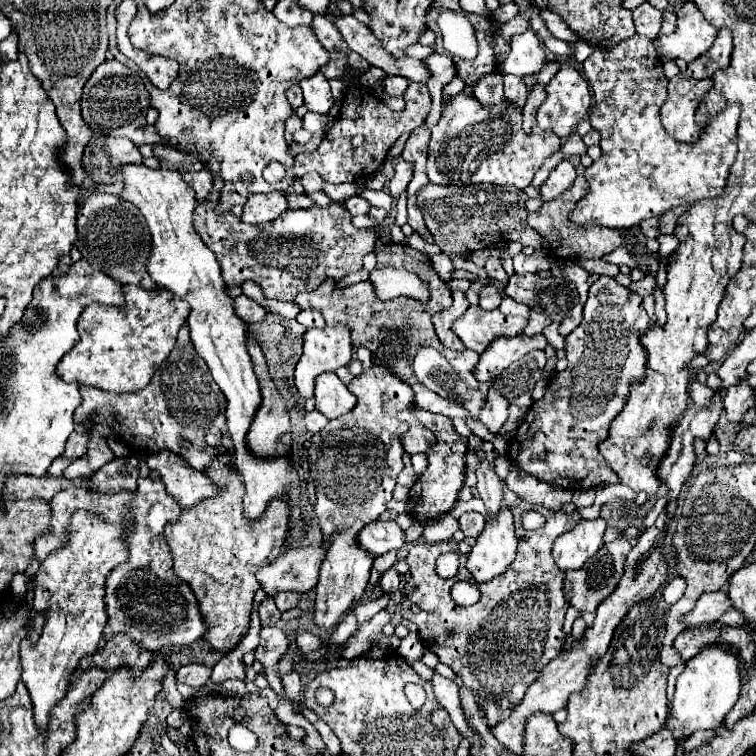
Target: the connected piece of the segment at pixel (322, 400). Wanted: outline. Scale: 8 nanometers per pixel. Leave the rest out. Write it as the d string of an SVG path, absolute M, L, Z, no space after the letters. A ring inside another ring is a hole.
M324 372L316 380L316 410L326 418L334 420L344 416L356 406L356 398L348 392L348 388L340 382L334 372Z

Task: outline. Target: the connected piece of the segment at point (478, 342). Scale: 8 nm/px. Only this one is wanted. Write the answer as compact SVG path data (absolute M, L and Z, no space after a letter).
M470 306L466 314L454 322L452 330L466 348L482 354L496 338L522 334L526 324L528 320L522 316L506 316L500 310L486 312L480 306Z

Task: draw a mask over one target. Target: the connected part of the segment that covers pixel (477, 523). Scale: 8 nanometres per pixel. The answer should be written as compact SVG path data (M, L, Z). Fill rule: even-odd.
M466 512L464 516L460 516L458 524L460 524L460 530L464 532L466 538L476 538L480 534L480 530L484 528L484 522L486 522L486 516L478 514L478 512Z

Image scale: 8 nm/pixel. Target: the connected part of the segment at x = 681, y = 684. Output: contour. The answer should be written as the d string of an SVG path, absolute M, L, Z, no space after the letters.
M716 644L704 648L698 656L686 662L686 670L676 680L676 690L670 706L670 716L666 718L664 728L674 734L674 740L680 744L684 738L690 738L696 730L714 730L722 724L724 716L736 704L740 692L738 676L738 650L732 652L720 650Z

